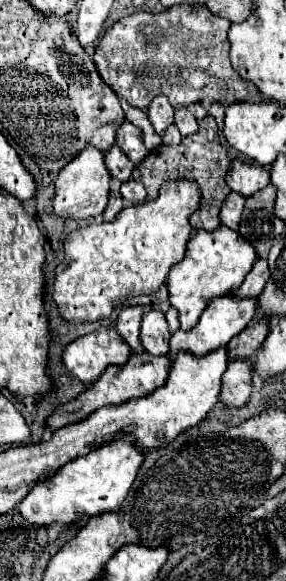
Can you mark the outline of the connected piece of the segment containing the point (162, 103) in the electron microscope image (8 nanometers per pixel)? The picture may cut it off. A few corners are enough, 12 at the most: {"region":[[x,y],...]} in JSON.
{"region":[[165,96],[147,108],[157,134],[173,124],[173,108]]}

